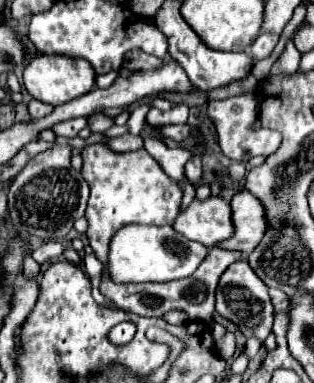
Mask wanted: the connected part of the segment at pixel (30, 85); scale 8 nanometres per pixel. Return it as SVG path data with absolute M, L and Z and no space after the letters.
M35 55L29 59L27 69L23 73L25 89L33 99L39 99L43 103L49 103L53 107L63 105L71 99L77 99L85 93L89 93L95 87L95 69L85 59L73 59L73 57L57 57L57 55Z

